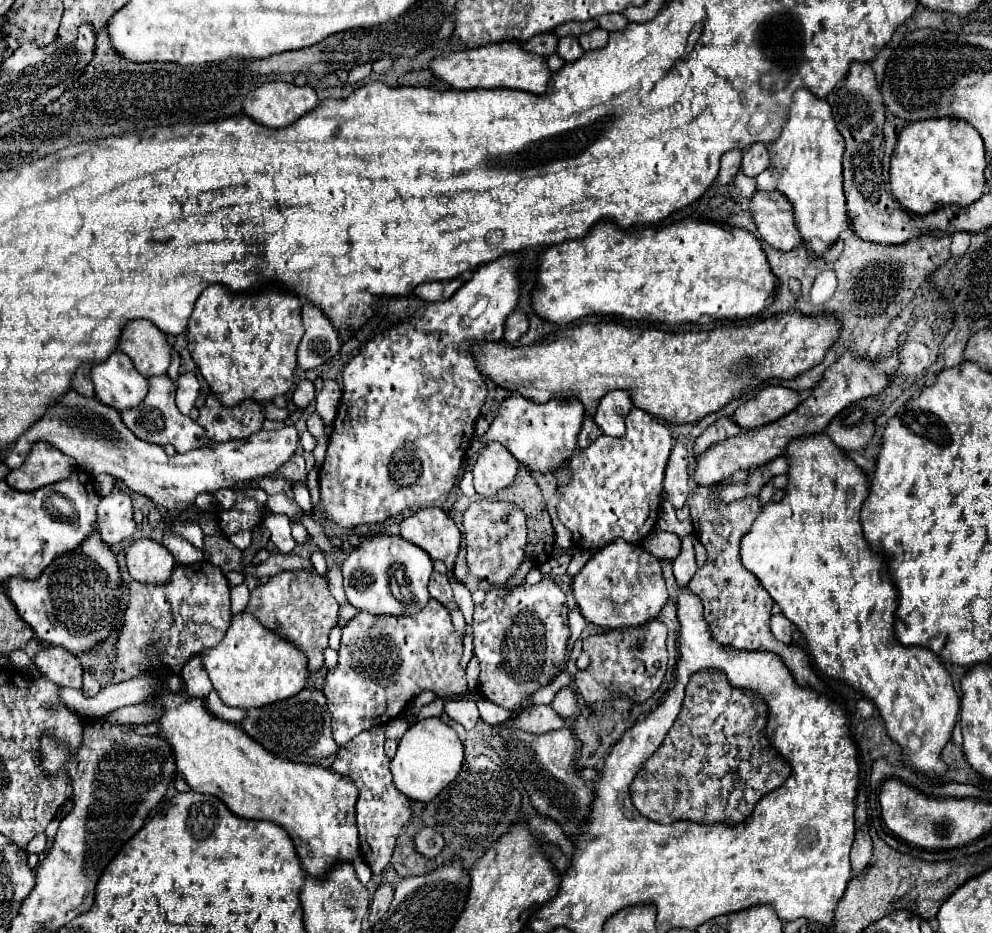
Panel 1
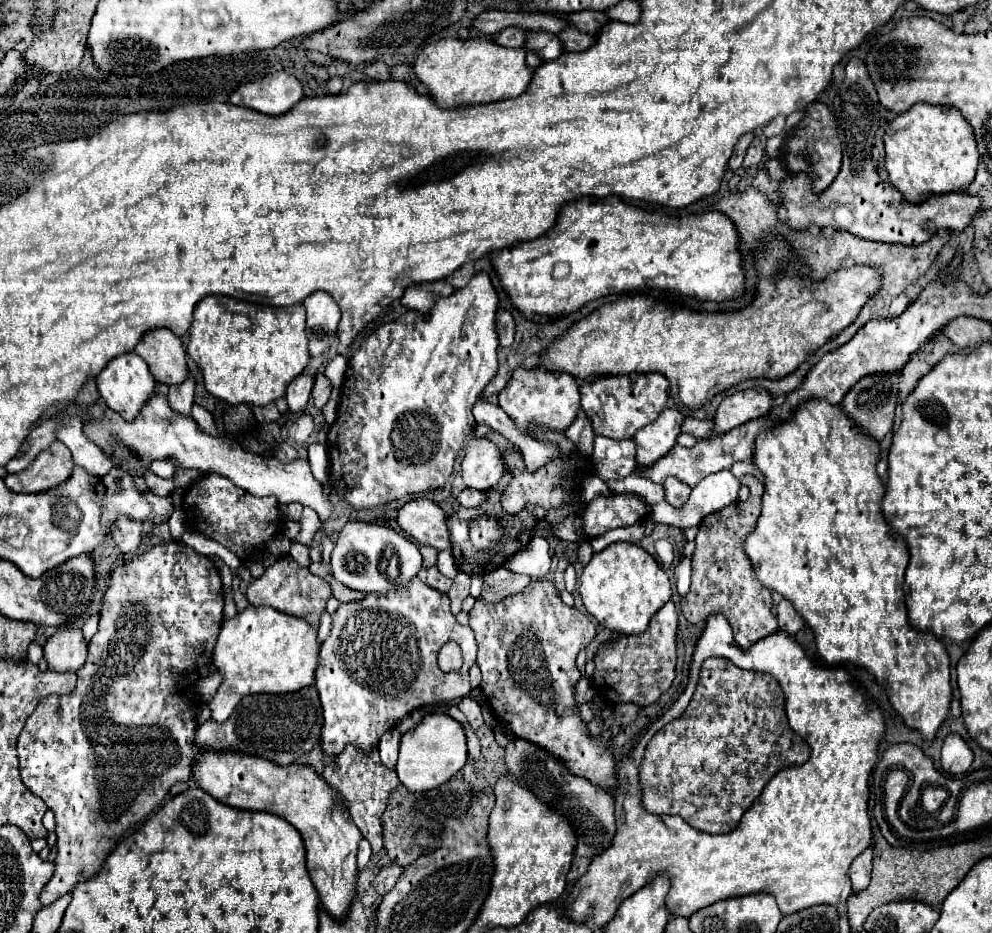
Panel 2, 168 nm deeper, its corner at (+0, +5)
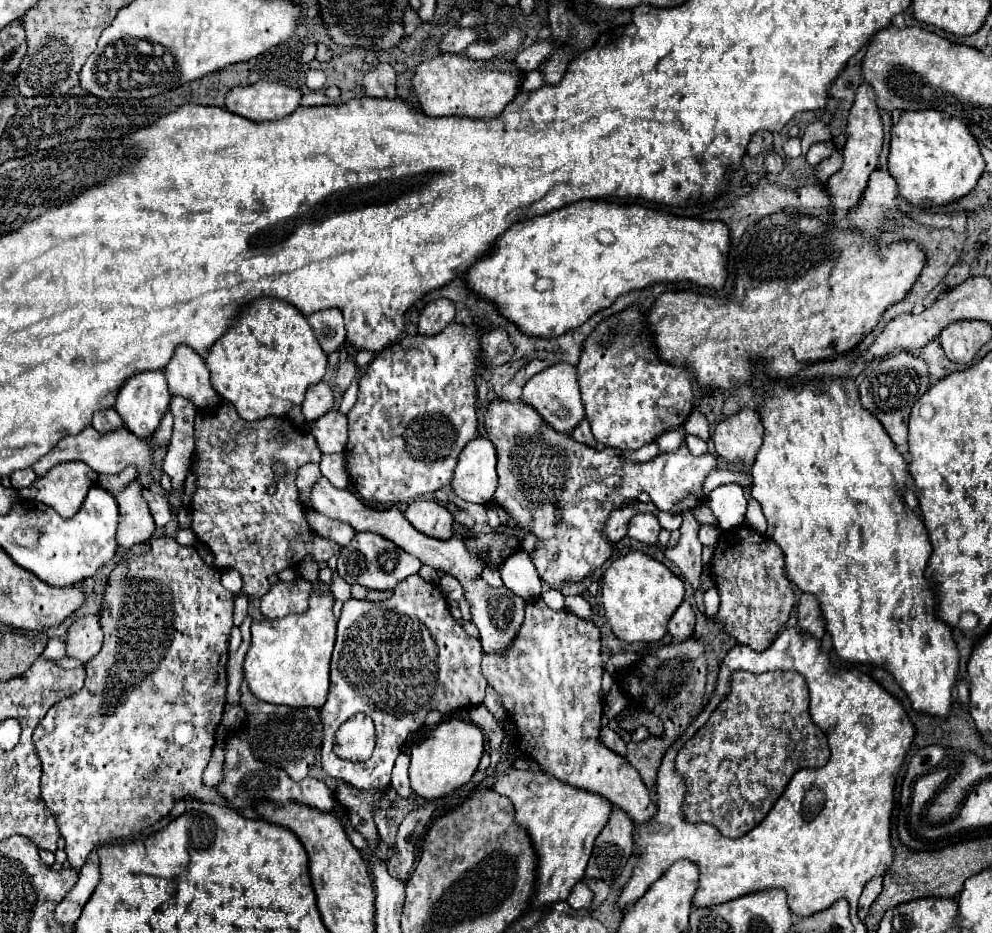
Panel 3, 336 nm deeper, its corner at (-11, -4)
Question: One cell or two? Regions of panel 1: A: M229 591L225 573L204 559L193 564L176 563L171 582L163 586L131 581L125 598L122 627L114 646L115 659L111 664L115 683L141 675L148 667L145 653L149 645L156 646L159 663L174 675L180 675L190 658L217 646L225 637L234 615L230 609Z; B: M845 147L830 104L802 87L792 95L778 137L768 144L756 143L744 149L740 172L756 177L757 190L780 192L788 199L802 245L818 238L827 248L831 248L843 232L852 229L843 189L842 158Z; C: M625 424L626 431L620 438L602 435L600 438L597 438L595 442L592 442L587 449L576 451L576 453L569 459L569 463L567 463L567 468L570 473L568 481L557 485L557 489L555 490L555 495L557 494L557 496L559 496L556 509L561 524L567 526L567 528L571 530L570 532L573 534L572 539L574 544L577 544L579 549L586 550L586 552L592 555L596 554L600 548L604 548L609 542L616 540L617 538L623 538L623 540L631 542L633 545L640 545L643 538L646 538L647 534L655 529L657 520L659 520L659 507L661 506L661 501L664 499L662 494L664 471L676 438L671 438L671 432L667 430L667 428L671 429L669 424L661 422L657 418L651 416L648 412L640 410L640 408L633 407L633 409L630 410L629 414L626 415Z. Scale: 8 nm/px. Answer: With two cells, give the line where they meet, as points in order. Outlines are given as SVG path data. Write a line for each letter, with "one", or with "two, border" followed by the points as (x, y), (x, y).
A: one
B: two, border (766, 144), (769, 163), (763, 171), (755, 176)
C: one

